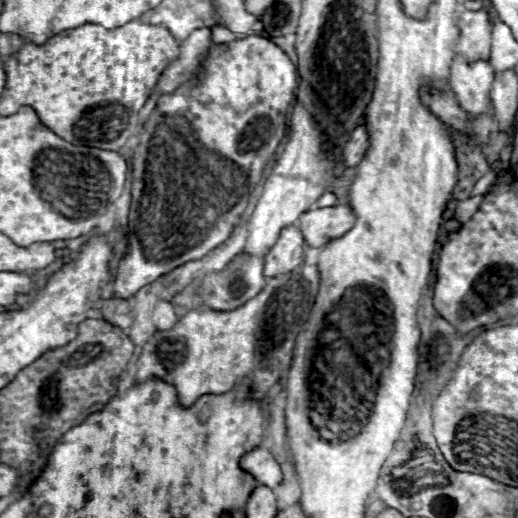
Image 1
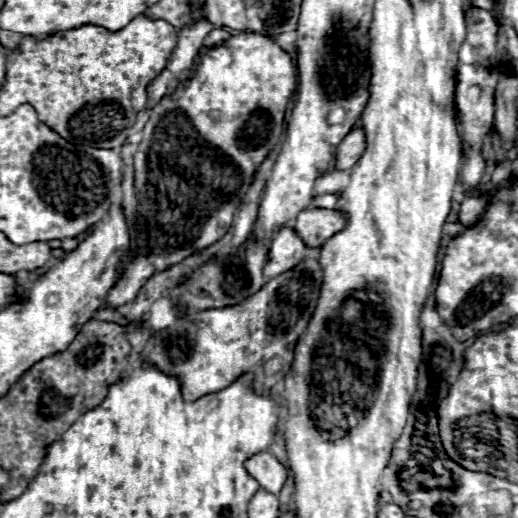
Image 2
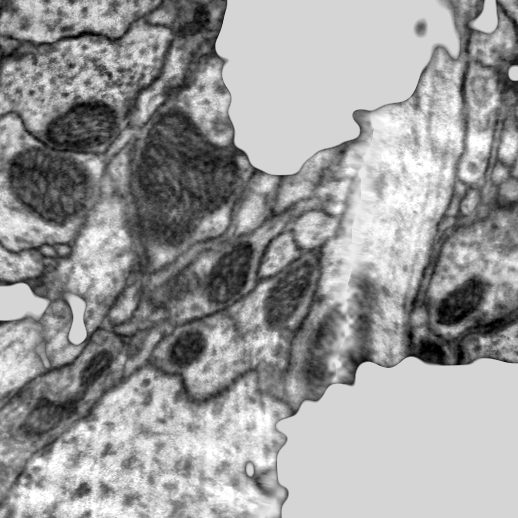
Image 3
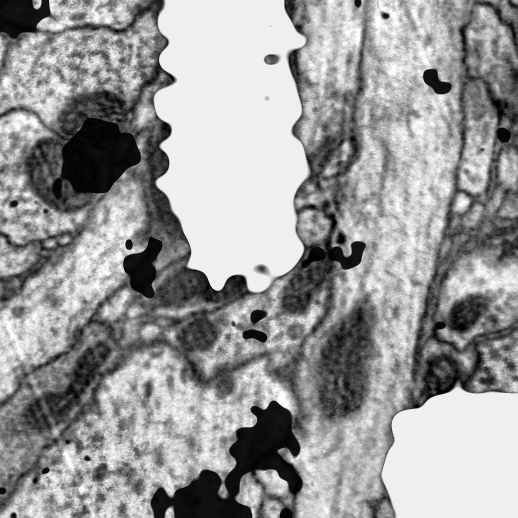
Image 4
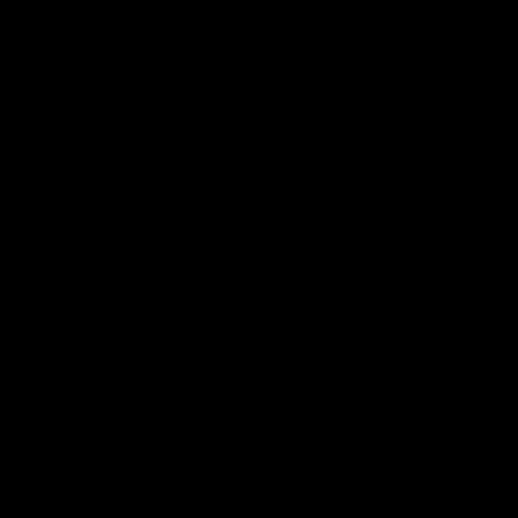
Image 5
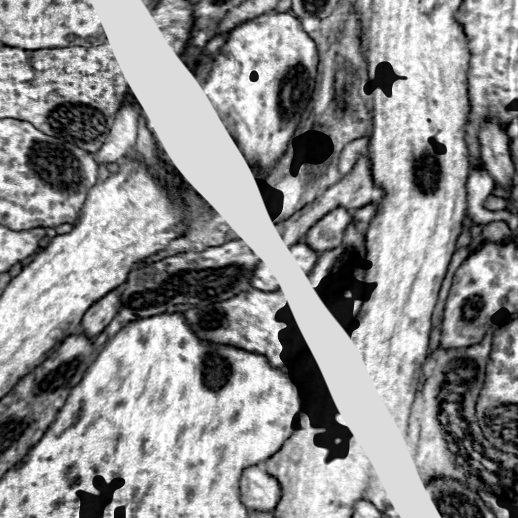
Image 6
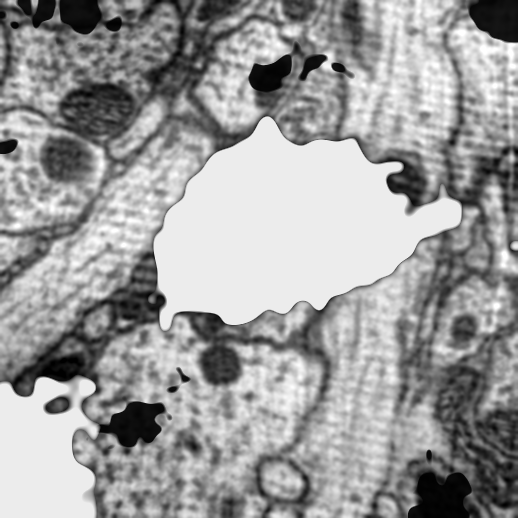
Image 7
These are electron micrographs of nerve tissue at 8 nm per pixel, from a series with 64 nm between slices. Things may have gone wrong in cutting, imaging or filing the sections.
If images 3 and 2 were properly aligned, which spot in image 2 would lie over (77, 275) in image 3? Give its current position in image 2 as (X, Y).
(75, 268)

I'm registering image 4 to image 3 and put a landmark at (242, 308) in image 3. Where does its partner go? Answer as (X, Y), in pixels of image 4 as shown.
(250, 304)

